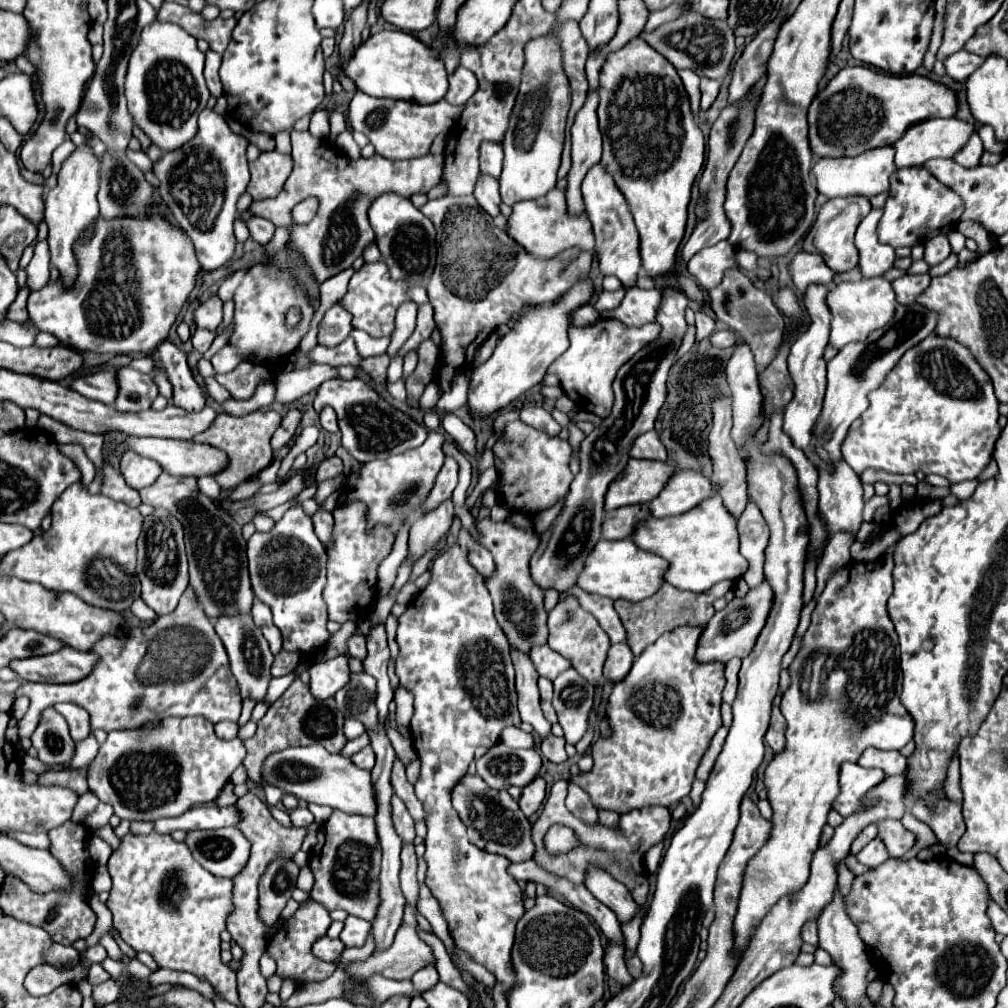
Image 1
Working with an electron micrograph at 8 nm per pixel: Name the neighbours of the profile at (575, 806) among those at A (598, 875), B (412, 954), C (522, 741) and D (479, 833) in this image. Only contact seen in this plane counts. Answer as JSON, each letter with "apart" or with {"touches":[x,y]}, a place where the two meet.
{"A":"apart","B":"apart","C":"apart","D":"apart"}

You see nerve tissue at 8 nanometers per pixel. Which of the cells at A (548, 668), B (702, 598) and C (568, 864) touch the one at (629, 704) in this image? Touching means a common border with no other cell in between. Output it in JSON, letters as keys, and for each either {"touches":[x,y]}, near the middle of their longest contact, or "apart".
{"A":"apart","B":{"touches":[668,632]},"C":{"touches":[646,806]}}

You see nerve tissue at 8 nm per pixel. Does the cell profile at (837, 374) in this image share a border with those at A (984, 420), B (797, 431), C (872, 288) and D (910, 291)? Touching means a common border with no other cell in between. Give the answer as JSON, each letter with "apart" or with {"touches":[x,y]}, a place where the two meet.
{"A":{"touches":[890,372]},"B":{"touches":[820,406]},"C":{"touches":[871,331]},"D":{"touches":[906,304]}}

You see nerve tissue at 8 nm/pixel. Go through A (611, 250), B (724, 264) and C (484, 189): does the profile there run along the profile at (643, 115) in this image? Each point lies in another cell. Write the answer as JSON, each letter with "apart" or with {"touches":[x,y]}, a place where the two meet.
{"A":{"touches":[629,210]},"B":{"touches":[696,281]},"C":"apart"}

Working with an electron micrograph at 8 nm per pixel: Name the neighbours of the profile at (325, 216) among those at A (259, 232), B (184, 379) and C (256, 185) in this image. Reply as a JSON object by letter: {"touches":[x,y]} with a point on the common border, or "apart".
{"A":{"touches":[267,220]},"B":"apart","C":{"touches":[283,185]}}

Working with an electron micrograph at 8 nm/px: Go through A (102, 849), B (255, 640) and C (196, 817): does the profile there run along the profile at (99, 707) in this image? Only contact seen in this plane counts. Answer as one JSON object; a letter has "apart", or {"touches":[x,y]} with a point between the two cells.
{"A":"apart","B":{"touches":[228,662]},"C":"apart"}

